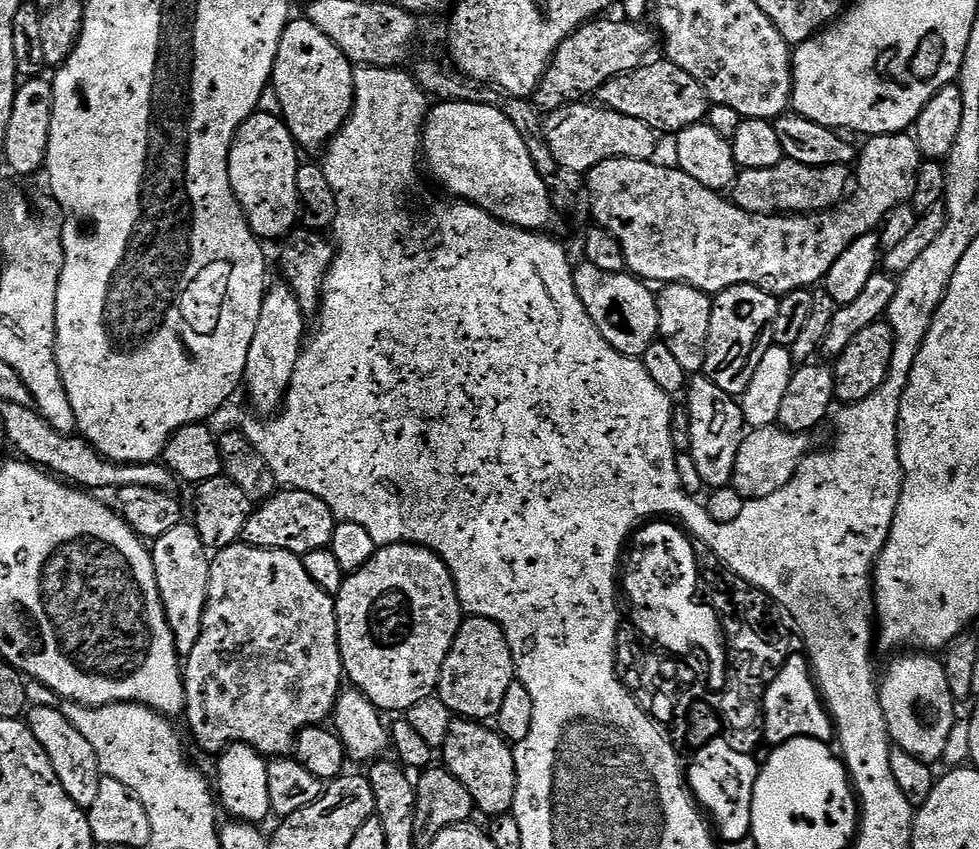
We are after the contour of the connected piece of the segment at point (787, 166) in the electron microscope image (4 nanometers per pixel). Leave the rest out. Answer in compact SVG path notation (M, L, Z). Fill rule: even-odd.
M785 158L778 166L770 166L764 170L743 169L737 175L730 196L739 208L747 212L815 214L841 203L849 188L850 172L845 165L824 164L815 168Z

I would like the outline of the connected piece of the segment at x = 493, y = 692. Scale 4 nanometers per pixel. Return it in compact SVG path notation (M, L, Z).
M468 616L461 619L460 629L450 646L446 662L442 662L442 674L438 695L457 717L491 721L498 714L512 684L517 683L516 659L512 657L510 642L498 622L488 617Z

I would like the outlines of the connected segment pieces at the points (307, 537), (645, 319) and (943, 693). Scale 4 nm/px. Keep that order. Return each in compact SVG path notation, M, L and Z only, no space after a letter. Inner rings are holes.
M297 488L276 491L280 492L274 493L265 504L257 503L253 507L244 527L243 543L253 544L255 548L277 548L297 554L329 547L338 523L330 506L326 506L322 498Z
M587 262L577 263L574 271L578 296L582 298L582 304L586 306L594 326L598 326L602 338L606 338L606 342L622 354L643 357L645 350L657 343L660 336L657 293L651 292L648 289L651 287L639 276L627 271L607 272Z
M908 650L897 656L900 657L889 666L888 673L878 684L888 735L895 747L914 754L914 758L937 762L952 740L958 708L947 682L944 661L939 655L924 650Z

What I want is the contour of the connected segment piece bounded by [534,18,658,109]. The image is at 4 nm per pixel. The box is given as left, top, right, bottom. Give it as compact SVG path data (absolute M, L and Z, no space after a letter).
M596 18L591 22L583 24L578 30L574 30L558 46L556 53L548 64L548 69L542 74L542 80L538 82L534 93L534 103L540 109L543 104L556 104L558 107L566 106L583 101L591 97L607 80L615 76L621 76L623 72L633 72L635 68L641 67L649 59L652 47L657 47L658 40L655 35L651 36L644 24L633 22L627 18L620 20L604 20L608 18Z

